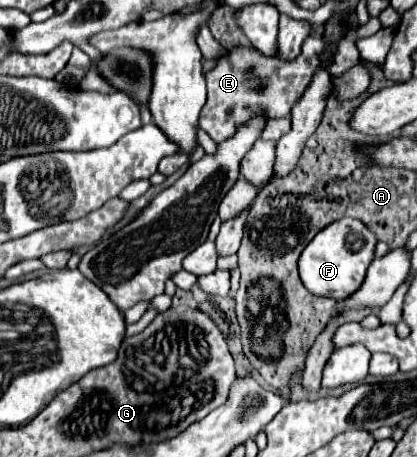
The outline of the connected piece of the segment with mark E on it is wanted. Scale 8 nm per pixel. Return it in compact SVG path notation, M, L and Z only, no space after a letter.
M309 36L303 42L303 50L295 60L285 62L279 58L267 58L263 64L263 74L259 50L247 46L231 48L223 58L217 58L215 66L205 74L207 104L203 106L199 126L213 138L213 142L223 142L231 138L239 126L247 124L259 114L265 114L267 118L289 116L293 104L299 100L299 96L303 96L305 88L311 84L326 46L327 42L319 36Z

